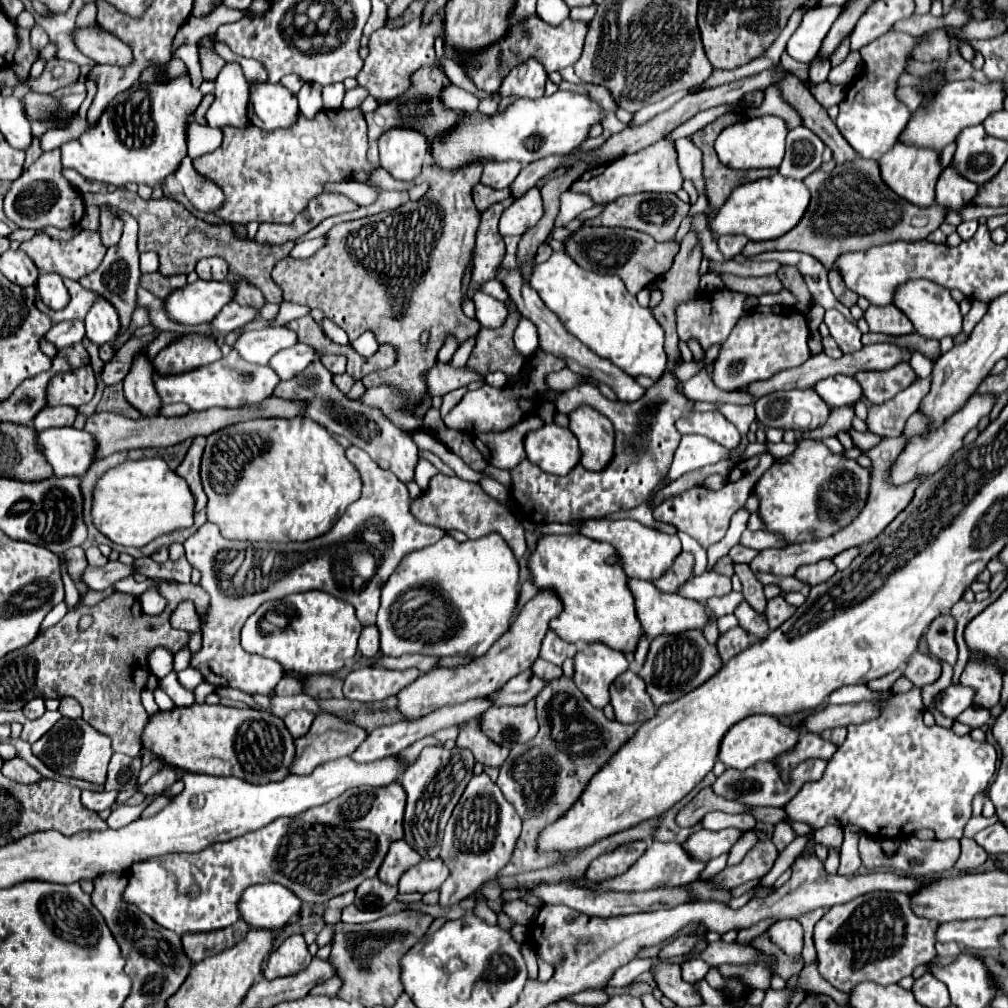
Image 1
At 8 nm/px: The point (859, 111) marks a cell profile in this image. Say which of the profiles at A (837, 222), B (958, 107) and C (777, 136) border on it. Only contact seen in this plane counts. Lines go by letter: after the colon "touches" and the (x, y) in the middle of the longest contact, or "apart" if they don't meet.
A: touches (867, 158)
B: touches (906, 126)
C: apart

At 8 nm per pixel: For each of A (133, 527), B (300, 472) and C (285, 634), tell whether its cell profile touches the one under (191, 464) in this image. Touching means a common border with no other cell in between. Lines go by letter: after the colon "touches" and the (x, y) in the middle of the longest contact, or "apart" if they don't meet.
A: touches (188, 487)
B: touches (200, 474)
C: apart

